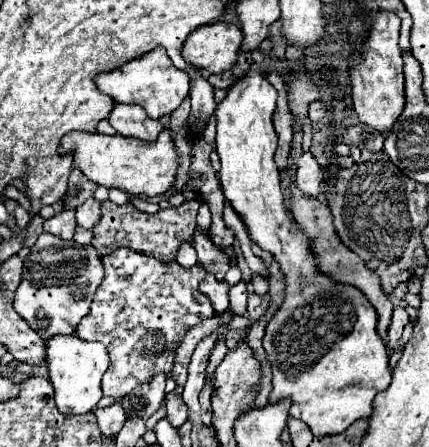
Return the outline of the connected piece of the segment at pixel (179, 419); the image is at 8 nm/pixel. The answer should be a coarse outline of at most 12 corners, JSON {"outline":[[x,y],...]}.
{"outline":[[182,386],[166,394],[168,422],[180,428],[188,420]]}

